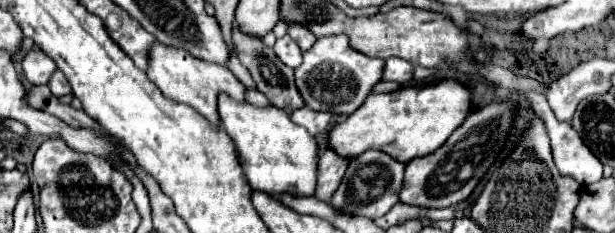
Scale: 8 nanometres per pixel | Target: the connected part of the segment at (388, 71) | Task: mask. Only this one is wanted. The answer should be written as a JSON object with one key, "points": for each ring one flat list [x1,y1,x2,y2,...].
{"points":[[390,57,384,61,382,81,396,81,396,83,406,85,412,79,412,69,414,69,414,65,410,65,408,61,402,61,398,57]]}

